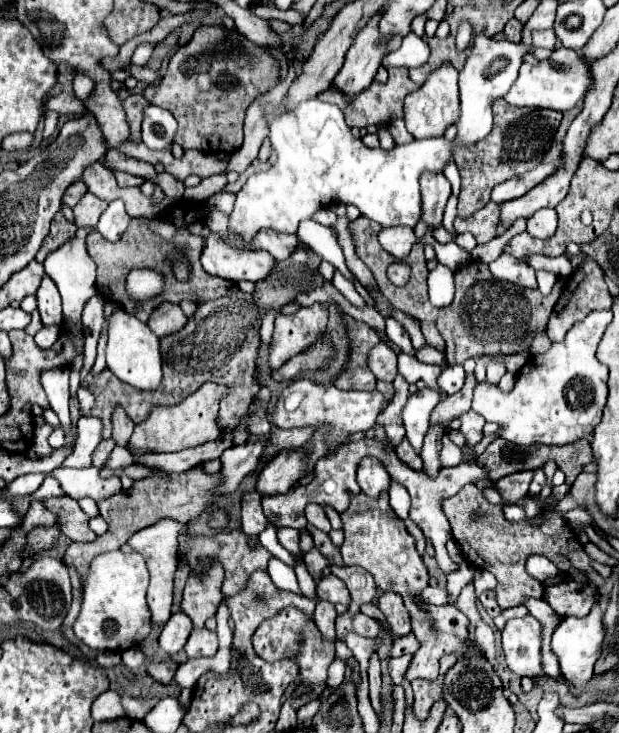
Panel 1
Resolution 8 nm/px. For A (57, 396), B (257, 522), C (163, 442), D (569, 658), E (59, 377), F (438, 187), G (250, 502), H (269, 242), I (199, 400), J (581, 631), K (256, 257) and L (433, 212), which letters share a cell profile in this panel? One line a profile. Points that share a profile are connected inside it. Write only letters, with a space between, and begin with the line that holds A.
A E
B G
C I
D J
F L
H
K

